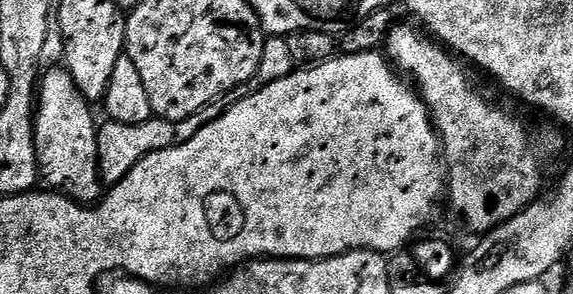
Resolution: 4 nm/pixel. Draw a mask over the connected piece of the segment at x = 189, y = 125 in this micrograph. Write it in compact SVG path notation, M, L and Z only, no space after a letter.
M277 36L264 43L261 66L257 66L257 74L250 84L237 86L233 91L227 93L225 99L214 100L212 104L197 110L197 114L193 114L181 122L174 124L172 120L152 118L149 122L141 122L137 126L125 126L125 122L113 122L112 120L100 123L95 133L97 154L99 155L100 181L107 186L121 182L121 178L125 178L125 174L129 174L133 170L133 166L137 166L137 162L141 162L141 158L145 158L157 150L171 148L174 144L189 142L193 138L193 134L197 134L197 130L201 130L205 126L209 126L209 122L221 118L221 114L225 114L229 105L236 104L238 100L245 98L253 89L264 88L281 78L285 78L289 73L296 71L296 68L293 54L289 51L287 37Z

